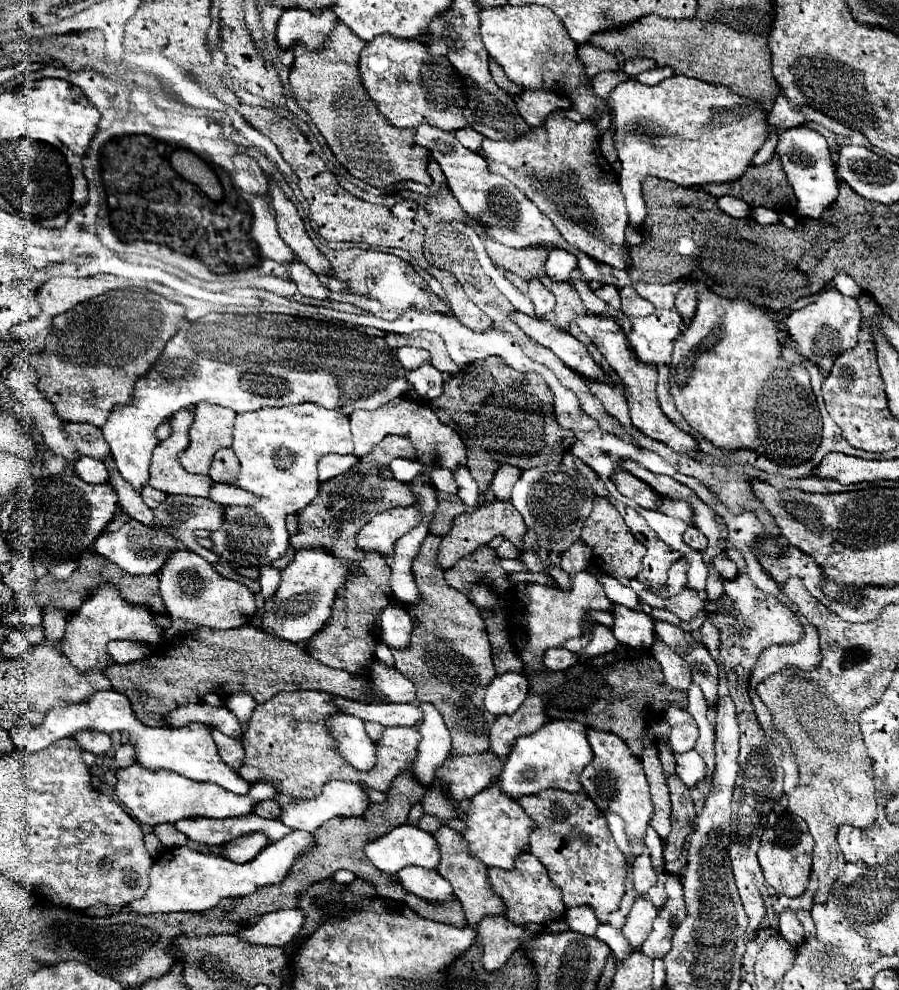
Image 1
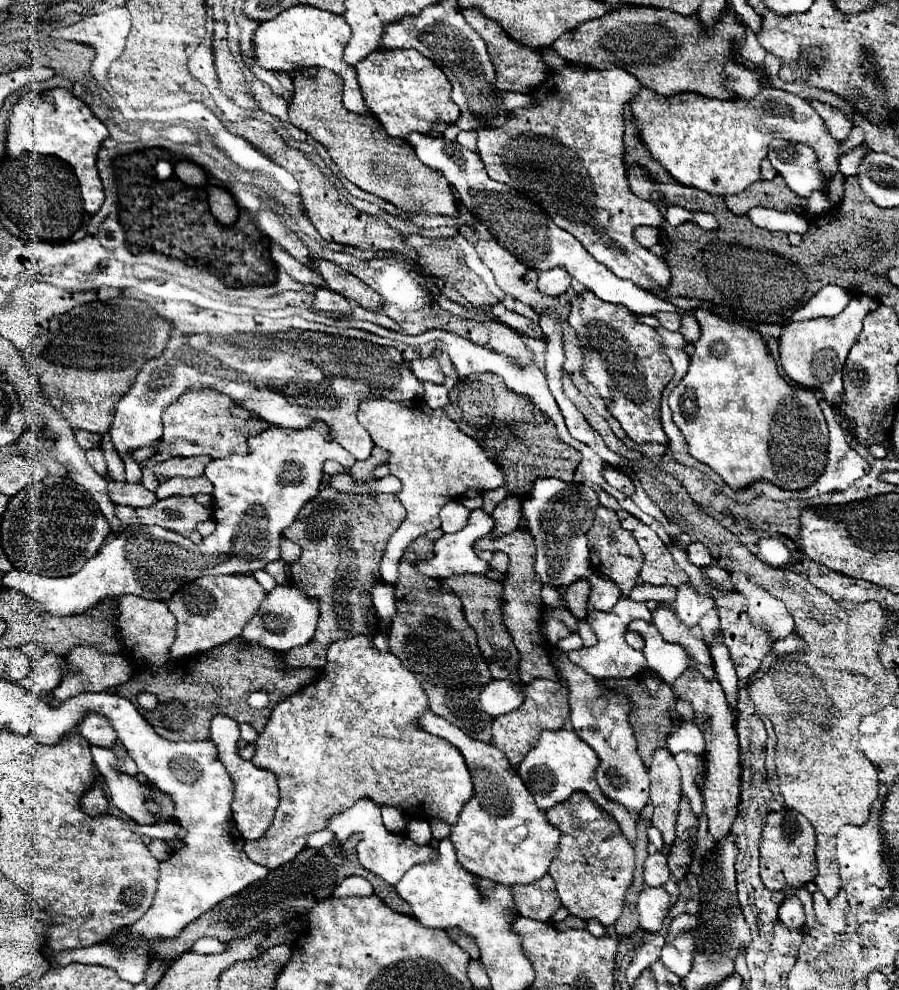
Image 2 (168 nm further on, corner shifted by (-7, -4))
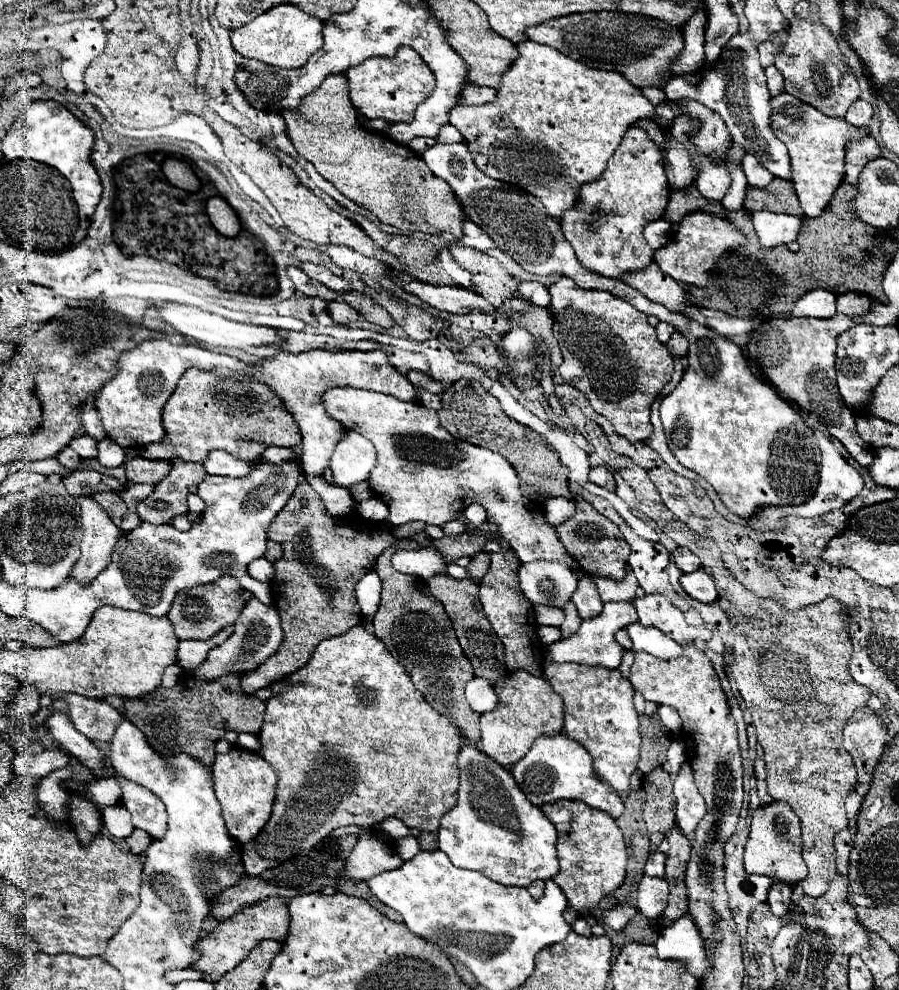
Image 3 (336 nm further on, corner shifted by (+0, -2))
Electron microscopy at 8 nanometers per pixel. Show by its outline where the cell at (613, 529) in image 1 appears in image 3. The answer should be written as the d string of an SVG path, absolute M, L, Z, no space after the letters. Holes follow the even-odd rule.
M584 499L576 501L576 511L574 515L560 523L556 527L558 539L562 541L562 545L566 547L566 551L576 559L576 563L590 575L606 575L612 579L624 579L626 575L626 559L630 555L630 547L628 543L622 539L620 529L606 519L604 515L598 515L598 511L594 511L590 507L590 503L586 503Z

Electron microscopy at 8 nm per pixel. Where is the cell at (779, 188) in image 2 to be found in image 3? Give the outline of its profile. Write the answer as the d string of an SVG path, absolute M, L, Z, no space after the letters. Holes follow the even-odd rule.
M774 179L766 189L748 189L744 209L750 213L756 211L772 211L772 213L788 213L794 217L804 217L804 211L798 203L796 191L790 181Z

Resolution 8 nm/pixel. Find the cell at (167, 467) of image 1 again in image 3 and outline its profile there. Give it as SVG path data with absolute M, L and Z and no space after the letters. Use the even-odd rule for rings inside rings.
M194 367L194 369L188 369L180 377L176 391L172 393L172 397L168 399L164 407L164 429L166 429L166 439L156 445L144 446L141 457L163 460L180 458L184 461L203 463L208 451L224 449L224 451L232 451L234 455L238 455L238 459L250 461L250 459L258 459L258 455L270 445L300 447L302 443L302 435L300 435L296 421L284 409L282 399L268 385L252 379L250 375L242 375L232 369L222 369L222 367L216 367L210 371Z

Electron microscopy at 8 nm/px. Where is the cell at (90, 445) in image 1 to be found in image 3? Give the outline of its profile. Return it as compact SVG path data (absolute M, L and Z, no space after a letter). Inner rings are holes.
M66 447L56 459L60 461L60 465L62 465L66 471L76 471L78 465L80 465L80 455L74 453L70 447Z

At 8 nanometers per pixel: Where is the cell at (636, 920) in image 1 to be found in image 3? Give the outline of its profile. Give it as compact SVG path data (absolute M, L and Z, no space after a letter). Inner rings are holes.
M644 875L638 883L638 911L648 919L658 919L668 903L668 883L662 877Z

